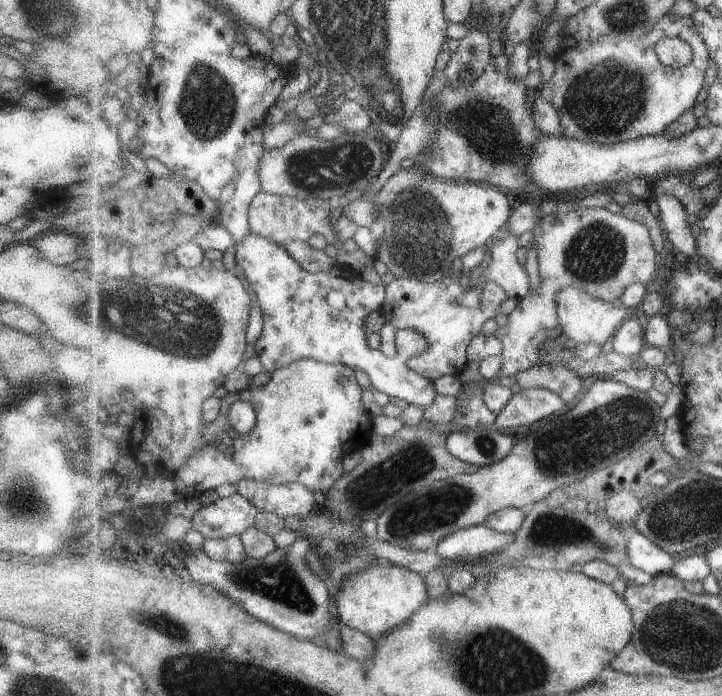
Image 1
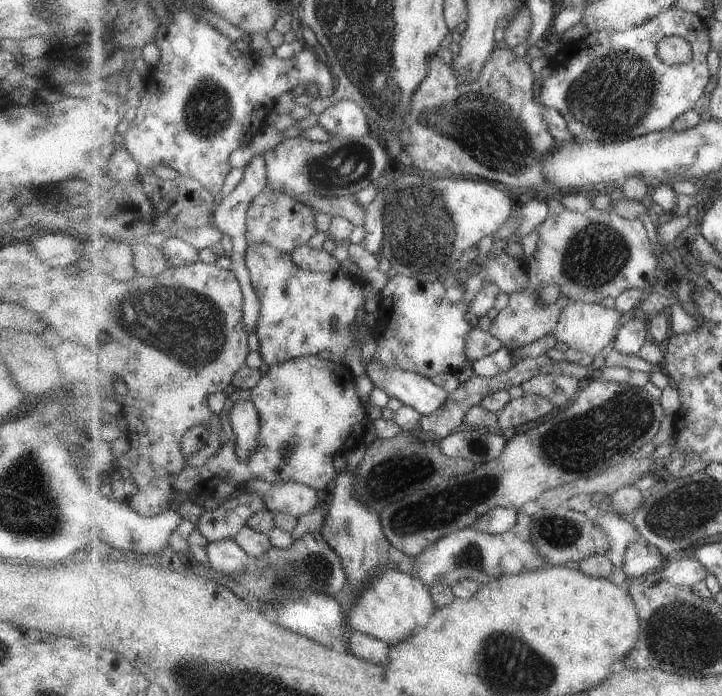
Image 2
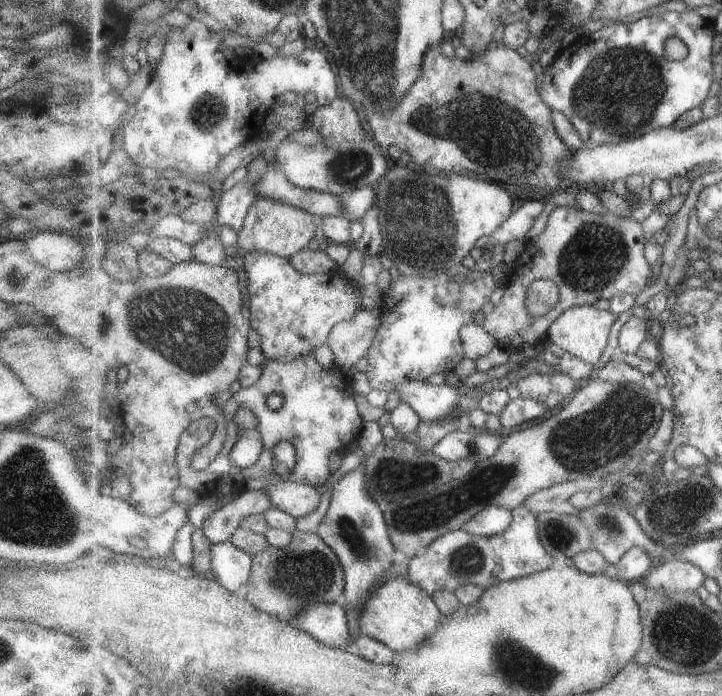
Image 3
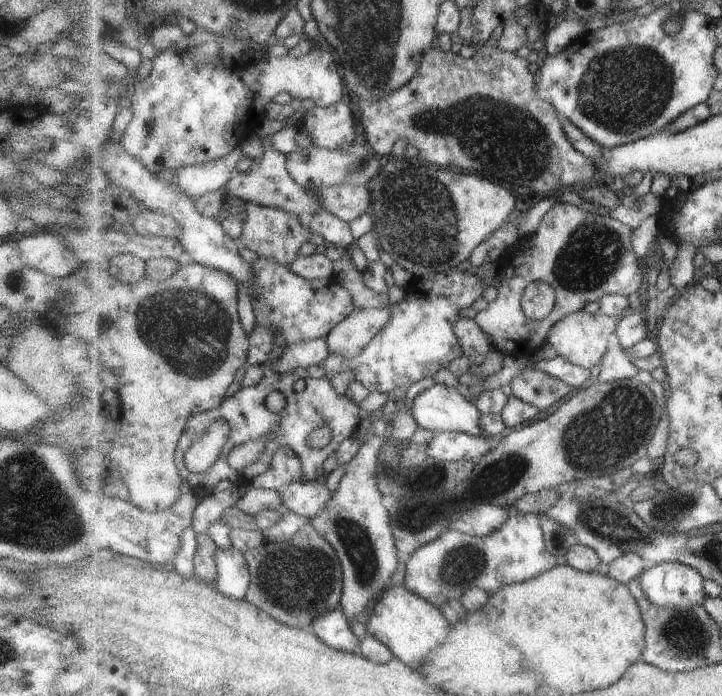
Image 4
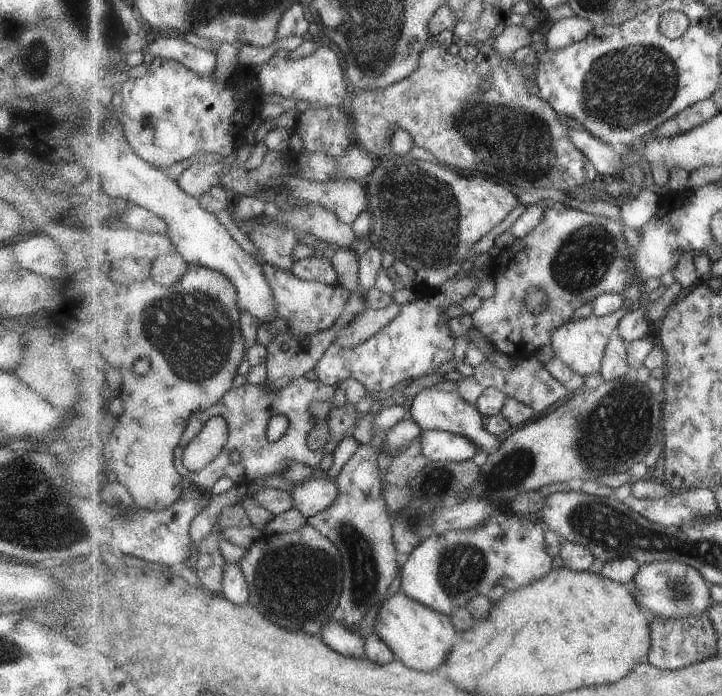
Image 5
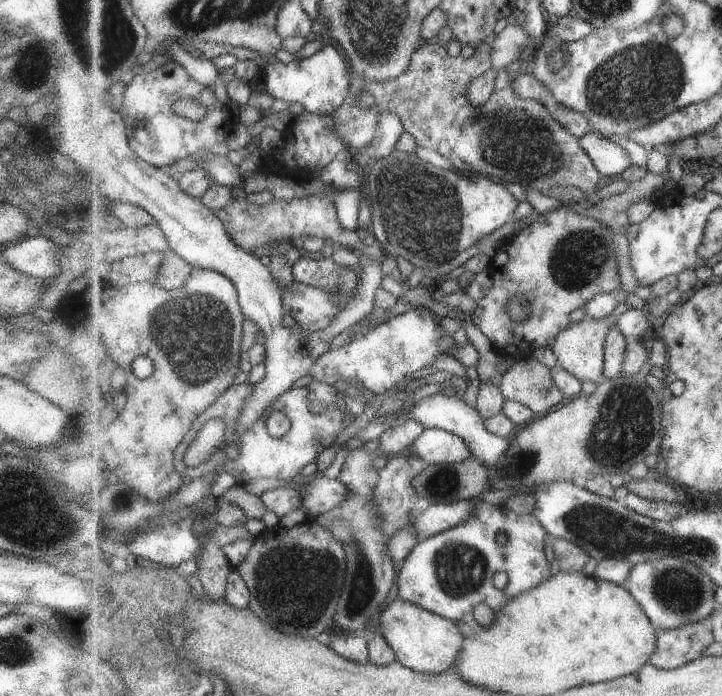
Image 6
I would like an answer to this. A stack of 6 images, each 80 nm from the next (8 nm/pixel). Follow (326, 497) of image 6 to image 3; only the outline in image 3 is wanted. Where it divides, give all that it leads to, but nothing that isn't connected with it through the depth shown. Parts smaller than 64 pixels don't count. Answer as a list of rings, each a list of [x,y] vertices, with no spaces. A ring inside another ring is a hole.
[[[287,479],[276,485],[269,485],[263,491],[270,496],[272,507],[284,510],[299,519],[309,516],[319,506],[321,490],[313,485]]]

